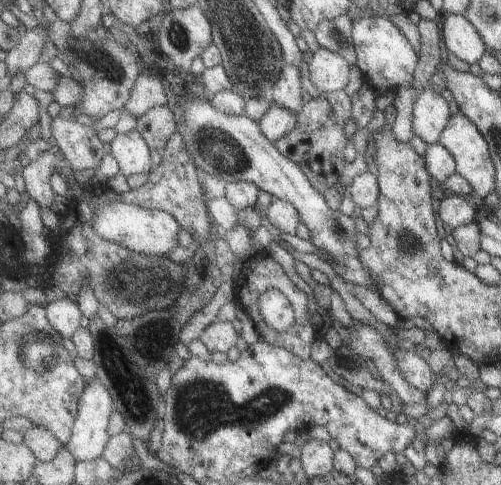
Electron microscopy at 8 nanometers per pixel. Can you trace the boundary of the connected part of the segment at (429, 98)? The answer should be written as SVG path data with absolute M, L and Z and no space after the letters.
M427 87L416 97L412 109L412 134L419 136L427 145L437 144L451 116L447 101L441 97L440 93Z

